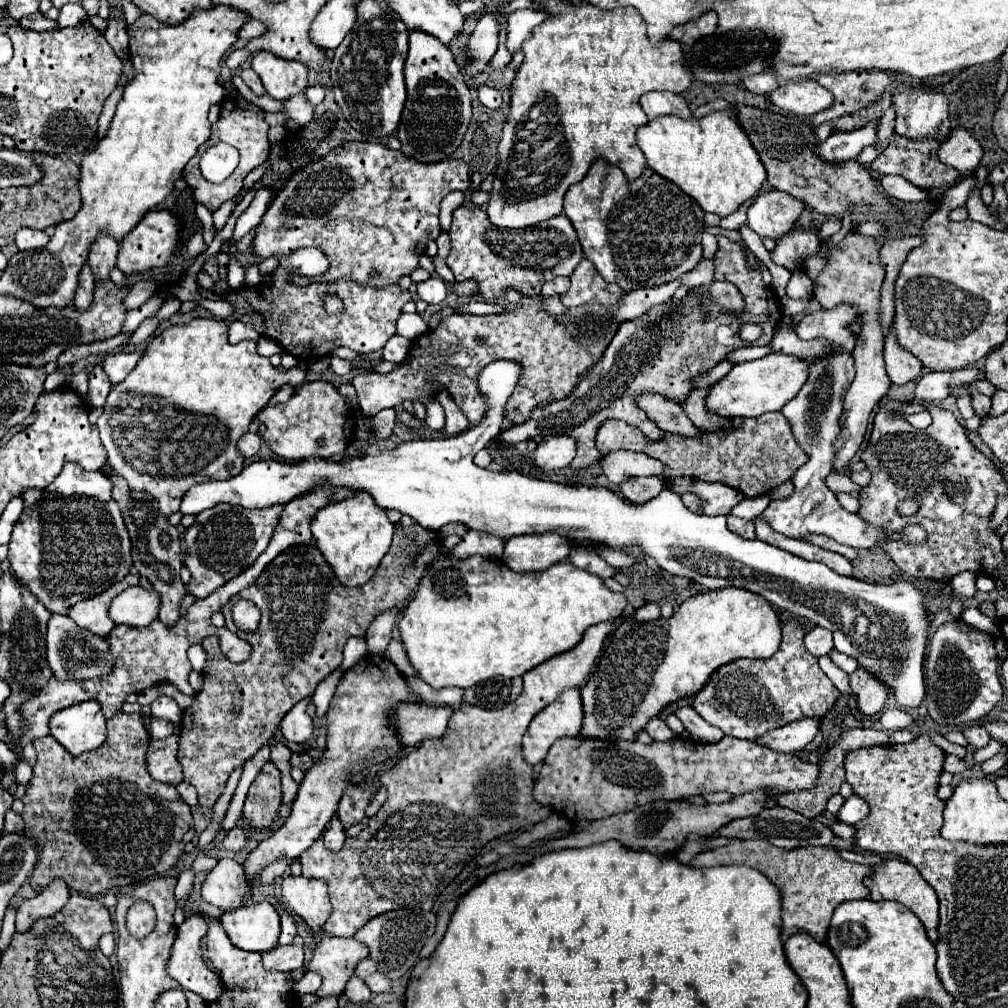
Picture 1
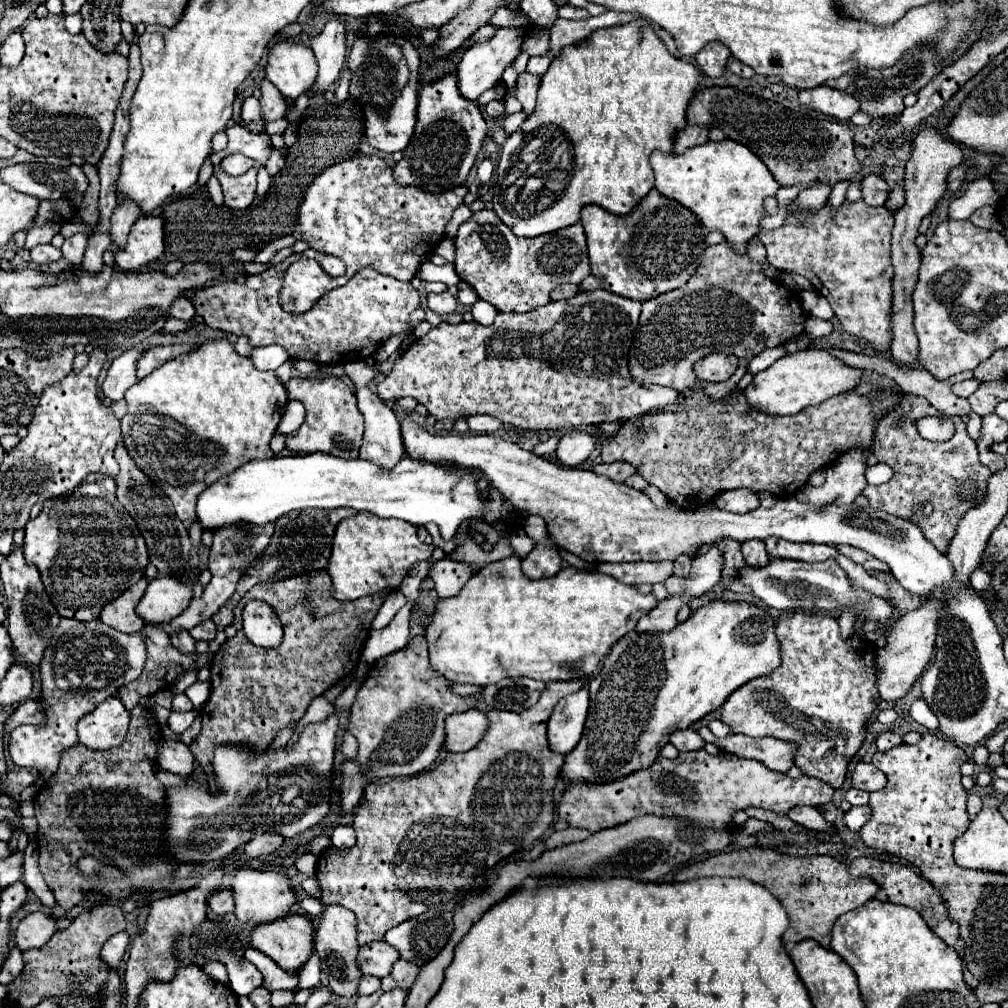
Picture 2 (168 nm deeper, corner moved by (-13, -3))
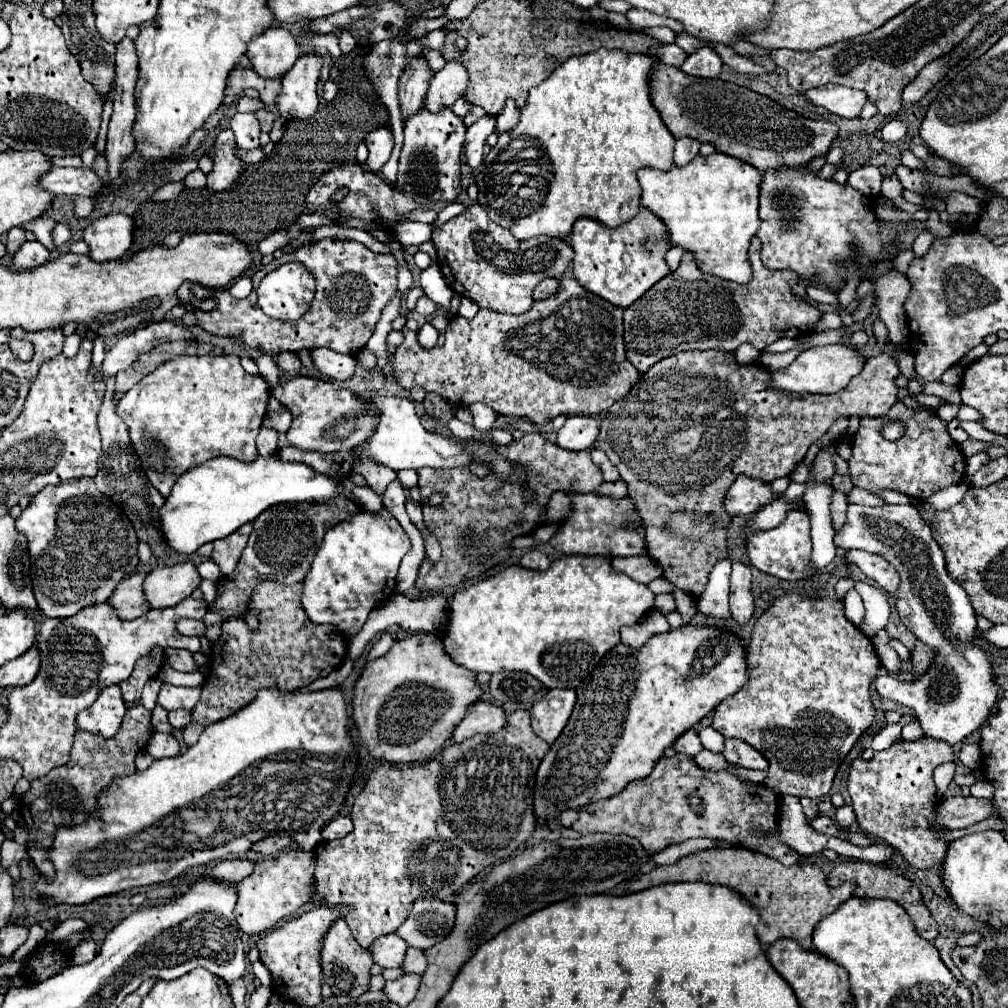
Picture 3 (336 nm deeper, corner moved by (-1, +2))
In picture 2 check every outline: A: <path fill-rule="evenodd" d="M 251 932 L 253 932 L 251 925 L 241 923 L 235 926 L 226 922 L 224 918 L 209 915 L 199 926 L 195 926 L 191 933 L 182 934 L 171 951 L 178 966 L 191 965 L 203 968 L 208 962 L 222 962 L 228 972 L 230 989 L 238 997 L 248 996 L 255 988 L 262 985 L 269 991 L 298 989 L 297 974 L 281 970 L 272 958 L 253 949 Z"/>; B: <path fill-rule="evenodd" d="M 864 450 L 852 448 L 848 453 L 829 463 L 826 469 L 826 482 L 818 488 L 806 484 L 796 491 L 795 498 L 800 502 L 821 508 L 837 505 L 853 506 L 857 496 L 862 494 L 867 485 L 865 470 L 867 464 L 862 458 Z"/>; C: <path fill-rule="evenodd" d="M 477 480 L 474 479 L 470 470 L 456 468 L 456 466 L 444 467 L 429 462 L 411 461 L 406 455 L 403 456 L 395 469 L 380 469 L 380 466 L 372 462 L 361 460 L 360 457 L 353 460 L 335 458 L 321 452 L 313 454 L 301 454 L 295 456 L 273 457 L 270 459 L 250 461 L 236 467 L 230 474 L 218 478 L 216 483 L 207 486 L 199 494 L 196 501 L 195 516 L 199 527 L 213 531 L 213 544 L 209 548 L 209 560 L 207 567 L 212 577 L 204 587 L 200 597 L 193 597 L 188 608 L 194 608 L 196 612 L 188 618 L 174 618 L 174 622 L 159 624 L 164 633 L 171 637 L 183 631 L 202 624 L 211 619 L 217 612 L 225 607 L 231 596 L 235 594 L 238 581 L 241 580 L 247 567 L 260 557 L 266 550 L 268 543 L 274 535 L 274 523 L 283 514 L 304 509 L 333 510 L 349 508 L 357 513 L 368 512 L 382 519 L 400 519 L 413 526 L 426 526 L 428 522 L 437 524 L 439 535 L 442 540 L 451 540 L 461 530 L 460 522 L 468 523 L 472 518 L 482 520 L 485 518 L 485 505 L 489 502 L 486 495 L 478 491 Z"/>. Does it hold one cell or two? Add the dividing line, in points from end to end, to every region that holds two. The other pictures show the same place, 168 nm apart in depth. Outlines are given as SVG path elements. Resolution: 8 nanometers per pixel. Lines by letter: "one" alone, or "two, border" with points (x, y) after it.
A: two, border (252, 949), (249, 948), (244, 954), (263, 976), (263, 984)
B: one
C: two, border (272, 522), (269, 521), (259, 525), (244, 523), (225, 525), (213, 531)

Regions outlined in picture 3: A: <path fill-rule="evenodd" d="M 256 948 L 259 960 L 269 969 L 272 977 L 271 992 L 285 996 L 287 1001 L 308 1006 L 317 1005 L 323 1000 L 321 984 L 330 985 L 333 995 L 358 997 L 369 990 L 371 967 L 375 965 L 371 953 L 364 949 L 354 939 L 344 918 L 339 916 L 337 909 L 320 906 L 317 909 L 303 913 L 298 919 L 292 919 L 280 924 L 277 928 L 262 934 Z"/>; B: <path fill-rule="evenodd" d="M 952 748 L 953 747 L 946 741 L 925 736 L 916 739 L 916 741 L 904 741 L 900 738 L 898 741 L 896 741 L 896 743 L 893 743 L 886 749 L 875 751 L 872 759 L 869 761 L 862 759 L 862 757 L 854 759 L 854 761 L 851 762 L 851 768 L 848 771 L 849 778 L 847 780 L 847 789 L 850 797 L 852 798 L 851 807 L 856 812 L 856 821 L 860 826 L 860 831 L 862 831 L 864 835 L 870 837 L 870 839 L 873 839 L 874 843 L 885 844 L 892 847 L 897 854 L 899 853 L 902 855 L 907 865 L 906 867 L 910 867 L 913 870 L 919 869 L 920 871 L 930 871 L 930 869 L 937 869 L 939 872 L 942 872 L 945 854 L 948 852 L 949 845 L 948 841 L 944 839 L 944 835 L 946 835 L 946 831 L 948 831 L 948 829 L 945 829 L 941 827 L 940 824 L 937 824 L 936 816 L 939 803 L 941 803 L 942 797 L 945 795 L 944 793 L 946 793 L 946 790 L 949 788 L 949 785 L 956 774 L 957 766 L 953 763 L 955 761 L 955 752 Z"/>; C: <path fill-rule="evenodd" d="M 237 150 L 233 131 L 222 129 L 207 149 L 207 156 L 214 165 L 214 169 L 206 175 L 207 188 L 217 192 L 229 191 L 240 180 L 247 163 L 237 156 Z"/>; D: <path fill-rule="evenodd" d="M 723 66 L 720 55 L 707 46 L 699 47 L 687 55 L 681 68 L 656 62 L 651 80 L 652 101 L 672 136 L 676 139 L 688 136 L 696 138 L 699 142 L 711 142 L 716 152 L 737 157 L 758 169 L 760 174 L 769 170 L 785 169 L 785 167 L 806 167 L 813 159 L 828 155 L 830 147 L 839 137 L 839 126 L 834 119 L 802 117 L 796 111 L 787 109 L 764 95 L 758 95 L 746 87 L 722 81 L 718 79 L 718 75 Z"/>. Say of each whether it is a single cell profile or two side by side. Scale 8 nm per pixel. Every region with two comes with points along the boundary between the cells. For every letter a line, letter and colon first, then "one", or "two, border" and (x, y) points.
A: two, border (339, 917), (328, 927), (320, 939), (318, 958), (321, 971), (320, 980), (322, 982)
B: two, border (952, 762), (942, 762), (932, 772), (933, 782), (941, 797)
C: one
D: two, border (681, 68), (684, 73), (691, 76), (717, 78)

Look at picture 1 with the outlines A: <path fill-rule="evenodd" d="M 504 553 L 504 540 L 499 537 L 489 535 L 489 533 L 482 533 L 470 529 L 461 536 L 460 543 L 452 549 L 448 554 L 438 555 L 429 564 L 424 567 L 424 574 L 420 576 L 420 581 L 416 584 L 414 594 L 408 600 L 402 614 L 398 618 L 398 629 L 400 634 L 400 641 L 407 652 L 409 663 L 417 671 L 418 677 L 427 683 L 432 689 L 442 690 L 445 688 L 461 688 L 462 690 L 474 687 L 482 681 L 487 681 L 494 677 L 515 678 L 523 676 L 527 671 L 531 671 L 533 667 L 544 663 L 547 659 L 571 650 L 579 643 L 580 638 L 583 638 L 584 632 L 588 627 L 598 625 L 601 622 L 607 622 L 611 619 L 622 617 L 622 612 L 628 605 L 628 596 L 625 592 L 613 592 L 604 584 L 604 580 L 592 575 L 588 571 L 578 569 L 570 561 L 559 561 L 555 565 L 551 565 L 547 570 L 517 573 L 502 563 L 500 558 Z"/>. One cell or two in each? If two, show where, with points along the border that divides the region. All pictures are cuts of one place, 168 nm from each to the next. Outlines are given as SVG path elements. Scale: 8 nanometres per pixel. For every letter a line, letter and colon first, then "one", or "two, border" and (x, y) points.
A: two, border (449, 553), (458, 557), (480, 554), (487, 558), (499, 560)

